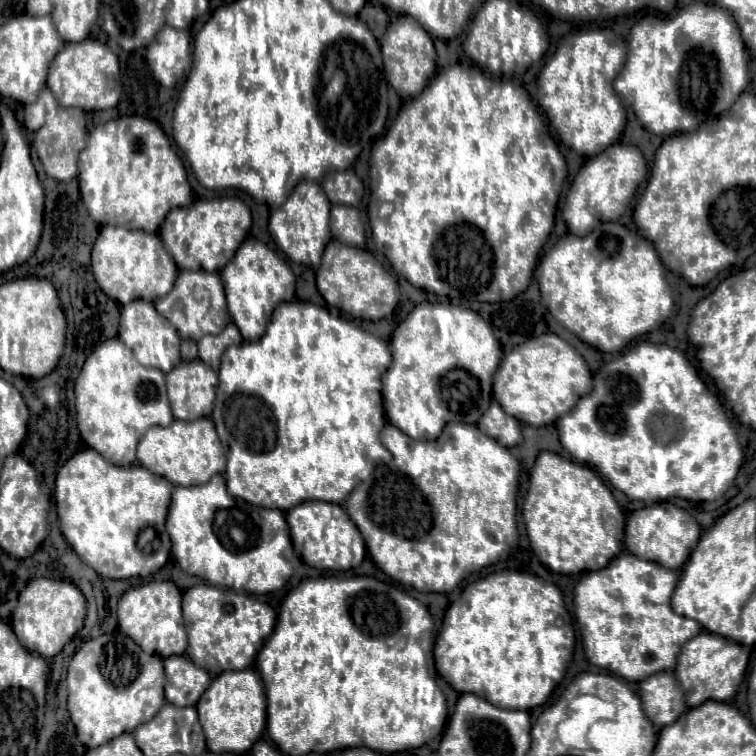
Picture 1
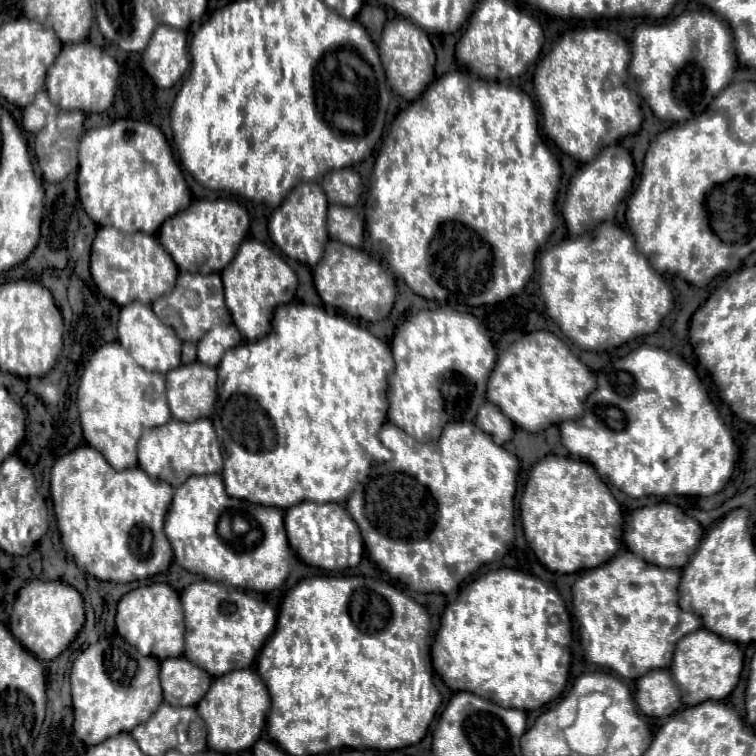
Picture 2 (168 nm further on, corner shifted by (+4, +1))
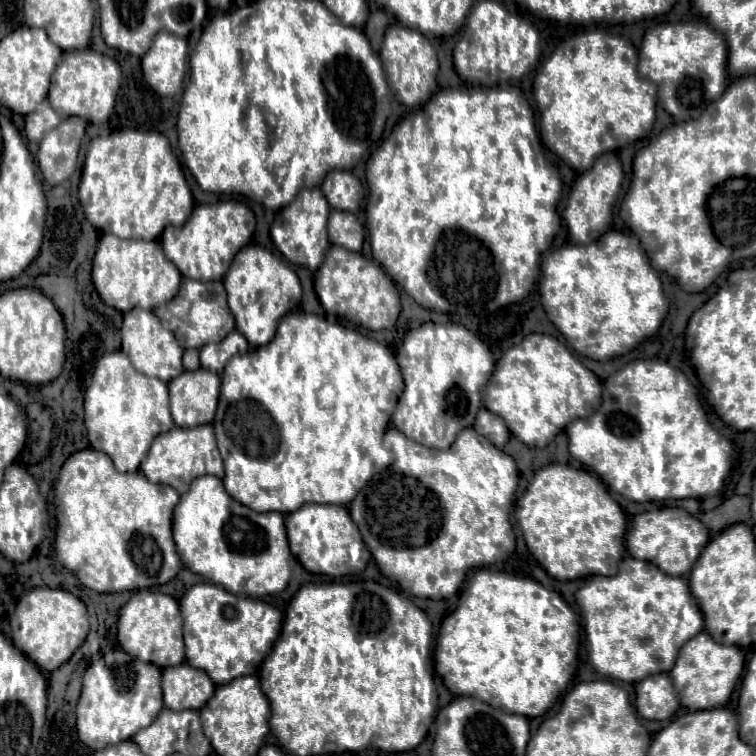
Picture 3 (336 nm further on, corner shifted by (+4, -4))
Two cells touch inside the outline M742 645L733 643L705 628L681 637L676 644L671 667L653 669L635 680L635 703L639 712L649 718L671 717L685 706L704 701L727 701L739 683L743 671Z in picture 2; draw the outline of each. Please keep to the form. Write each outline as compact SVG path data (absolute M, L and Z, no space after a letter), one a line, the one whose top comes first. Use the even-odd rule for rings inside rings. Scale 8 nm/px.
M705 628L681 637L676 644L670 667L673 680L680 689L683 706L693 706L704 701L727 701L739 683L743 671L742 645L733 643Z
M670 668L653 669L635 680L635 703L639 712L649 718L671 717L683 708L680 689Z

